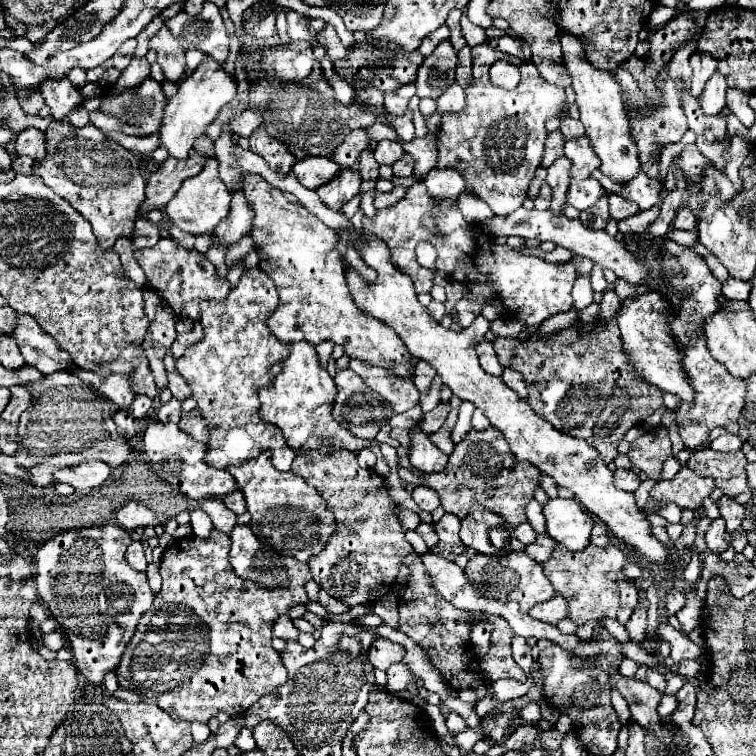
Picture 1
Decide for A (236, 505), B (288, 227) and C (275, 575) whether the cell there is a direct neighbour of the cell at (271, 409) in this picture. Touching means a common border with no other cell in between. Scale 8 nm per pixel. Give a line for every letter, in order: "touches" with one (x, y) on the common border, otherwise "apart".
A: apart
B: touches (303, 340)
C: apart

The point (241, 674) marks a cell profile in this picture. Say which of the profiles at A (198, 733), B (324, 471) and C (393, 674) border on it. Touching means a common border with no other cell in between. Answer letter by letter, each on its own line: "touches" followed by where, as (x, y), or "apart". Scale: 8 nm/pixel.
A: touches (199, 722)
B: touches (309, 571)
C: apart

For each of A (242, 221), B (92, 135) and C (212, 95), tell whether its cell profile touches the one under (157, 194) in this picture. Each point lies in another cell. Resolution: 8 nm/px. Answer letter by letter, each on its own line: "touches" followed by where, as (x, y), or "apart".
A: apart
B: touches (145, 194)
C: touches (181, 158)

